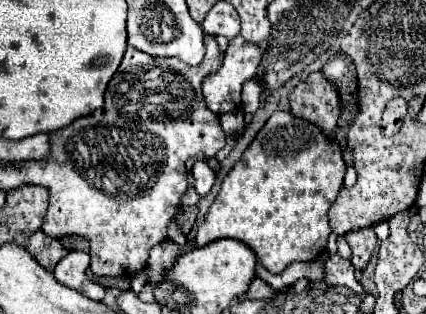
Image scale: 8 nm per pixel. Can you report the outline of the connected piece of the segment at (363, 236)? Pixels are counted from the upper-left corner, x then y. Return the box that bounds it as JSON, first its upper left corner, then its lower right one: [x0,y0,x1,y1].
[346,228,378,272]

